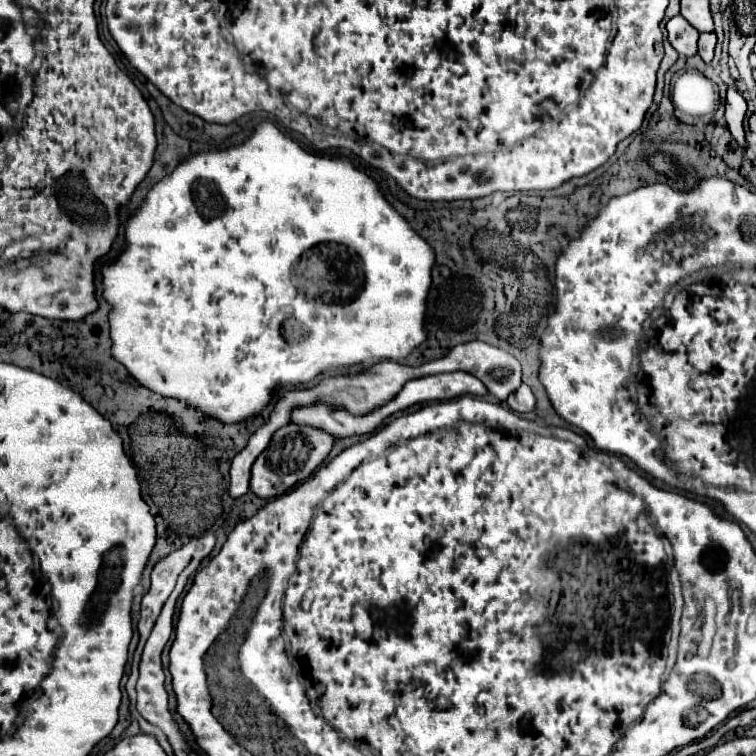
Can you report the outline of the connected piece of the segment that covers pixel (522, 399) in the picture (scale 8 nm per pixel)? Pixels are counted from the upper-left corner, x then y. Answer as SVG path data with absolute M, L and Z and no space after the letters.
M521 384L519 390L515 390L515 392L507 398L507 404L509 404L509 408L515 410L515 412L533 412L533 408L535 408L535 396L533 396L533 392L531 392L529 386Z

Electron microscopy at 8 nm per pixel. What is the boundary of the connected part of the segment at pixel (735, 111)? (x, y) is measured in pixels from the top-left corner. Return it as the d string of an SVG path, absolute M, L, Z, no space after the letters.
M727 88L727 98L725 98L725 118L729 124L729 130L733 134L733 138L739 142L739 146L747 146L745 142L745 132L743 132L743 118L747 112L747 102L745 98L735 90L735 88Z

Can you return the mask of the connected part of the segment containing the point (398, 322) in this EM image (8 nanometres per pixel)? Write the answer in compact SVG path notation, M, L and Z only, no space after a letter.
M263 120L239 146L195 152L183 158L169 176L153 184L135 214L125 220L125 246L117 258L101 268L103 298L111 306L111 354L141 386L165 398L177 398L179 402L185 402L187 408L201 410L205 416L223 424L237 424L261 414L277 390L297 388L327 372L339 374L333 370L363 372L377 362L399 362L407 358L427 338L425 310L429 286L433 284L431 270L433 246L429 246L387 202L377 180L357 170L349 160L315 156L307 152L272 121Z

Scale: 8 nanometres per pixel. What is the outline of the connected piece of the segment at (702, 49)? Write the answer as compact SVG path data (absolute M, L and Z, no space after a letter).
M703 32L699 36L699 56L703 58L705 64L709 64L713 60L713 50L715 50L715 44L717 44L717 38L715 38L715 32Z

